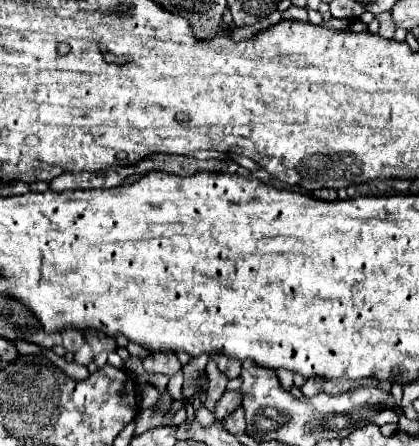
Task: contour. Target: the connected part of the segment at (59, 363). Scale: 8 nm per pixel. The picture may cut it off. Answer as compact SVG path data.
M44 349L42 354L70 378L85 380L90 375L86 366L80 365L75 361L67 362L64 357L58 356L51 349Z

